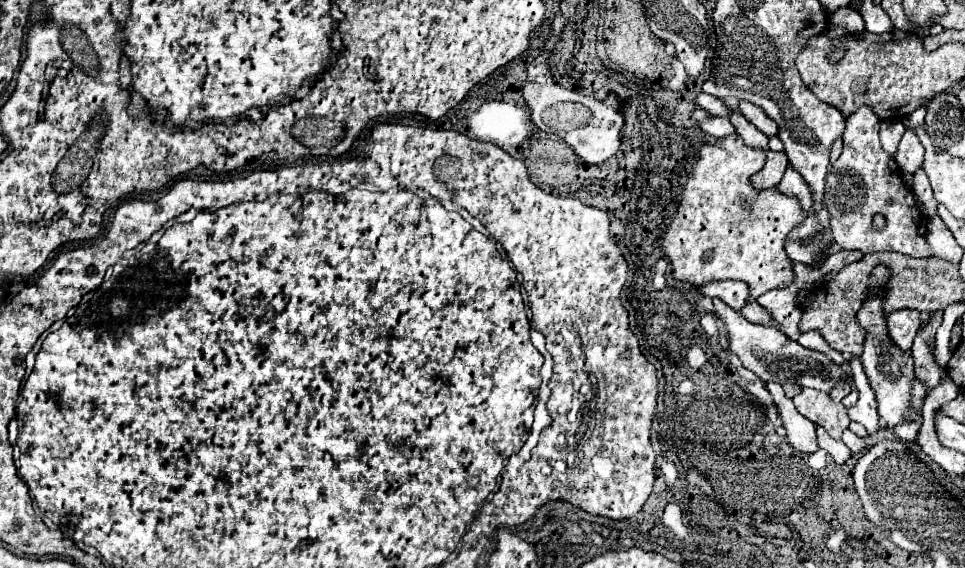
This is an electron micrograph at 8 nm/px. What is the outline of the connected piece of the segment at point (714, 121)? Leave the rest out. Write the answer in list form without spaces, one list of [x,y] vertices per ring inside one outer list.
[[[710,117],[708,121],[702,121],[700,127],[704,133],[714,135],[718,139],[724,139],[724,135],[736,135],[736,127],[730,123],[728,117]]]

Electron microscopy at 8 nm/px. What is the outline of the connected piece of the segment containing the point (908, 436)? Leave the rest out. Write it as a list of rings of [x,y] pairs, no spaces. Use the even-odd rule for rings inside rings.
[[[898,423],[894,427],[894,433],[904,439],[904,441],[914,441],[916,439],[916,433],[920,431],[920,425],[918,423]]]

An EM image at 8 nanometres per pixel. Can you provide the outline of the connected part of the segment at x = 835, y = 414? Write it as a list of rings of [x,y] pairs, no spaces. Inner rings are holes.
[[[802,387],[800,395],[796,395],[794,403],[796,403],[796,409],[804,417],[814,421],[816,425],[822,425],[834,439],[840,439],[842,431],[850,423],[846,407],[842,403],[836,403],[834,399],[830,399],[830,395],[824,391]]]

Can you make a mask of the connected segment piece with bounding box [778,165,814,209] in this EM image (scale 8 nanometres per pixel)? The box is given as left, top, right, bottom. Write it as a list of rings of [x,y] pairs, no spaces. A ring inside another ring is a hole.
[[[788,165],[788,169],[786,169],[786,173],[784,173],[778,189],[782,193],[786,193],[786,195],[796,195],[800,199],[800,203],[802,203],[804,209],[810,209],[814,205],[814,199],[812,199],[814,193],[812,193],[810,185],[804,181],[804,177],[792,165]]]

